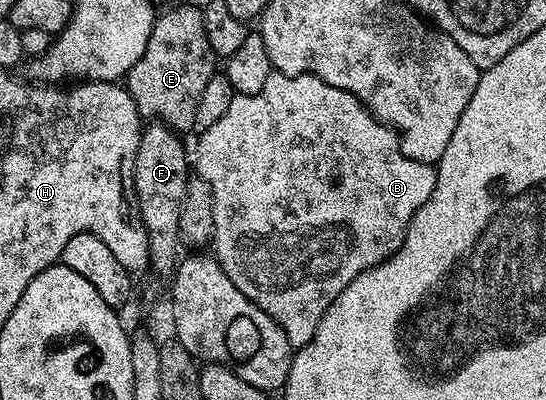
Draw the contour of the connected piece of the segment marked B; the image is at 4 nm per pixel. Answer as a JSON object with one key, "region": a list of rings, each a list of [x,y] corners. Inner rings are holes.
{"region":[[[272,71],[270,78],[266,78],[266,83],[262,85],[262,90],[258,90],[258,94],[253,96],[235,95],[230,102],[230,106],[226,109],[226,114],[223,114],[222,118],[214,123],[214,126],[205,132],[199,133],[198,140],[200,141],[196,144],[196,152],[194,148],[194,172],[195,175],[206,178],[206,182],[210,182],[210,194],[214,198],[214,255],[216,260],[222,266],[226,278],[230,278],[230,282],[234,282],[234,286],[238,286],[238,290],[242,290],[242,294],[246,294],[246,298],[250,302],[254,302],[254,306],[258,306],[266,314],[270,314],[270,318],[274,318],[274,322],[278,322],[282,326],[282,330],[286,334],[286,338],[292,343],[293,349],[306,346],[306,342],[310,342],[310,338],[314,338],[314,330],[318,330],[318,322],[322,322],[322,318],[328,307],[334,302],[334,298],[338,298],[338,294],[342,294],[342,290],[346,290],[346,286],[350,286],[350,282],[354,282],[354,278],[358,278],[358,274],[362,274],[368,268],[378,266],[383,260],[389,260],[400,249],[414,214],[428,201],[436,185],[435,167],[430,164],[416,162],[414,158],[406,158],[406,154],[402,154],[400,138],[395,128],[389,128],[377,116],[373,116],[372,111],[367,106],[358,98],[354,98],[354,94],[350,94],[346,90],[338,90],[338,86],[330,86],[325,80],[317,76],[287,76],[281,72]]]}

